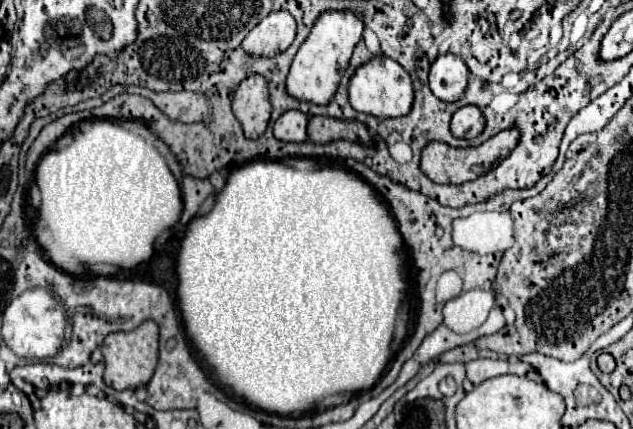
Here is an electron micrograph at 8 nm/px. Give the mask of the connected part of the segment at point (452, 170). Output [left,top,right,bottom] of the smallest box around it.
[422,127,520,183]

